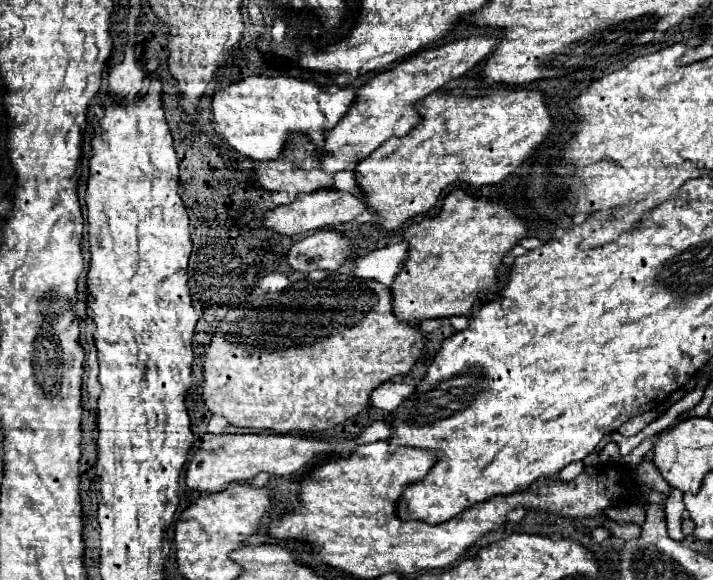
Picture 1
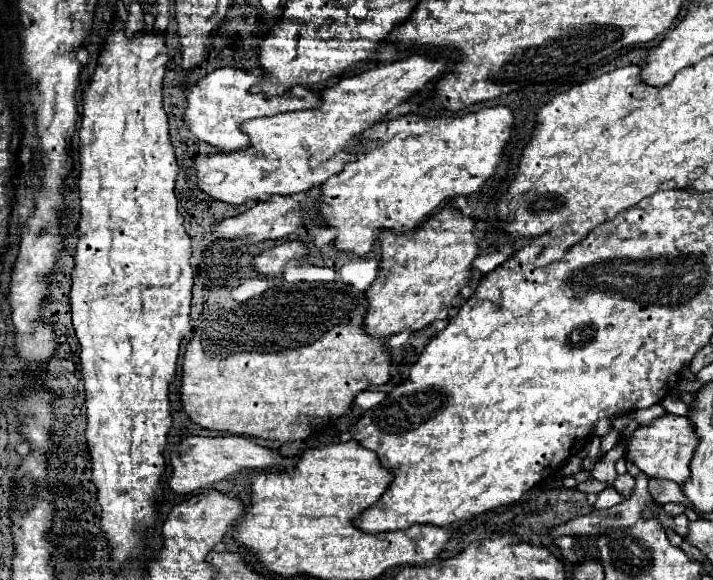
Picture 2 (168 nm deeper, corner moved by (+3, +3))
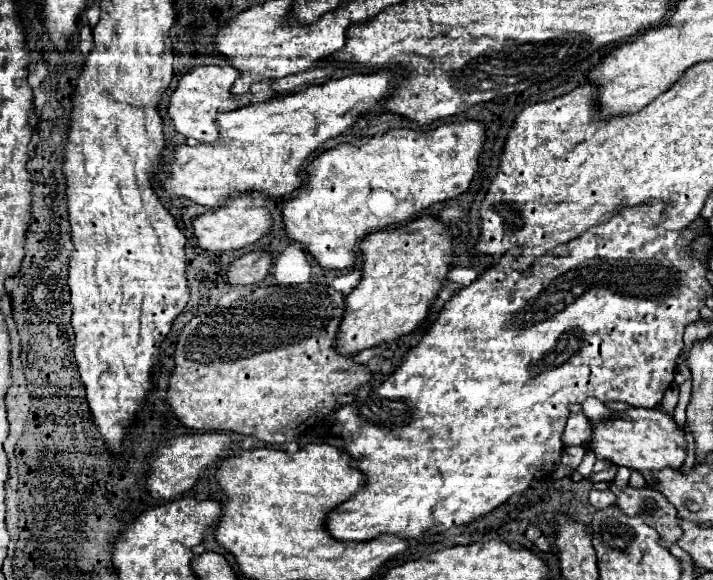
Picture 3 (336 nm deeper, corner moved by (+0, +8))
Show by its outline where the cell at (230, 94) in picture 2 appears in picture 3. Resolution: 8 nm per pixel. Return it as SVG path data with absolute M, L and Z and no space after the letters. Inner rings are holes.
M196 66L192 70L188 70L180 80L176 90L170 96L170 102L166 106L168 110L168 118L172 120L176 132L180 132L186 138L194 138L198 142L214 142L218 136L218 128L214 124L216 116L220 112L228 112L228 110L236 110L254 102L266 102L270 98L274 98L274 92L270 88L272 80L262 80L250 86L250 90L246 94L234 96L230 92L230 86L234 84L234 80L238 78L238 72L232 66Z

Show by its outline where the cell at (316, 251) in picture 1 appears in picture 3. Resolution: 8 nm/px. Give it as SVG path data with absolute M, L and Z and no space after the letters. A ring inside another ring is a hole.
M248 252L234 260L224 276L224 282L230 286L250 286L268 274L272 266L272 254L270 252Z

